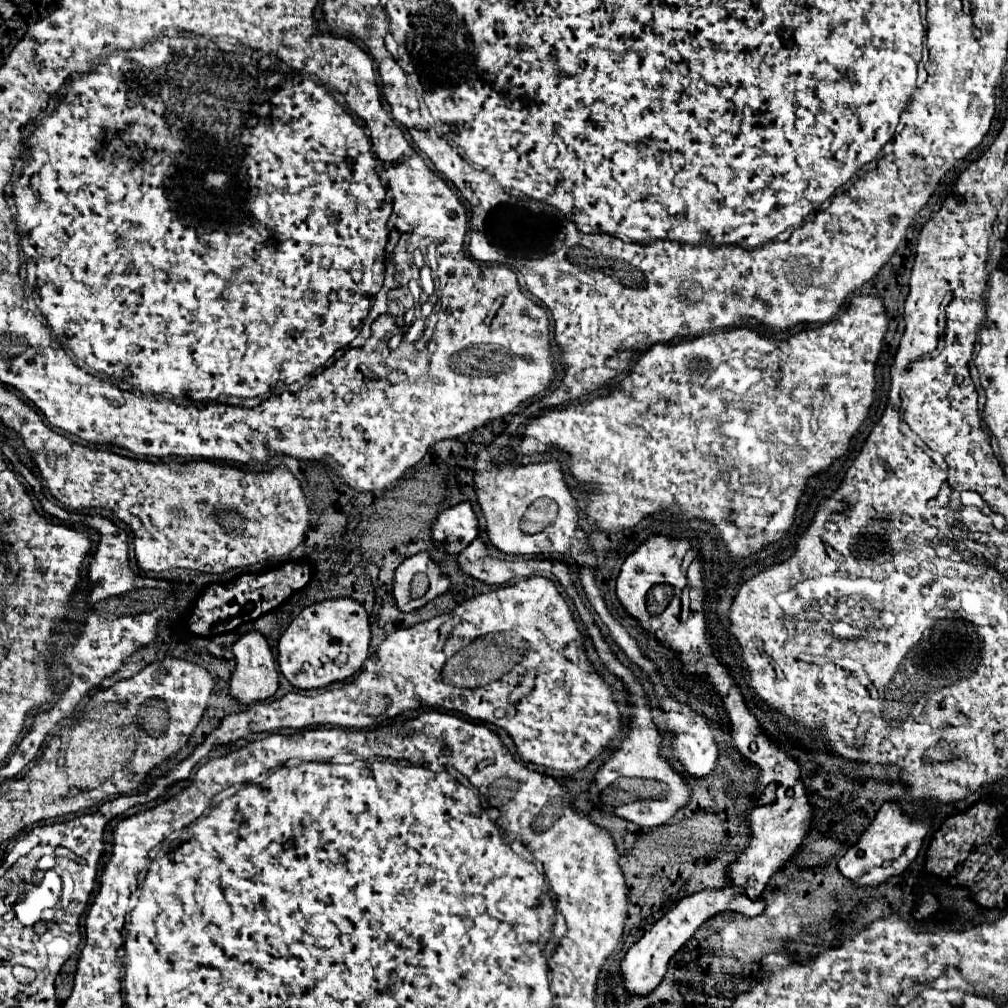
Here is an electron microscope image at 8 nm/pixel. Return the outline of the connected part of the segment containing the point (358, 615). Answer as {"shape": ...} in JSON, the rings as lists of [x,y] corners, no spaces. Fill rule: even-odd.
{"shape":[[[351,597],[327,599],[303,609],[299,617],[291,621],[279,639],[277,663],[293,687],[303,691],[321,689],[335,681],[345,681],[361,669],[369,657],[369,639],[371,627],[361,603]]]}

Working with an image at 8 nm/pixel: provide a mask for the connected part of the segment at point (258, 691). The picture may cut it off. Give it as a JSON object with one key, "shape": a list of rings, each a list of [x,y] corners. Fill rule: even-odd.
{"shape":[[[257,631],[243,635],[235,645],[233,645],[233,653],[235,653],[235,671],[231,675],[229,681],[229,695],[237,701],[237,703],[253,703],[253,701],[265,701],[269,697],[275,695],[277,691],[277,667],[275,667],[275,657],[265,641],[265,637]]]}

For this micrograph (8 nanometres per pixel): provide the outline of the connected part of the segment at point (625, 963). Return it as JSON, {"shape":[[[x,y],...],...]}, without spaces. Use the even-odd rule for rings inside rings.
{"shape":[[[733,887],[719,889],[719,891],[701,891],[701,893],[695,893],[695,895],[681,899],[627,951],[625,959],[621,961],[619,975],[621,975],[621,983],[623,983],[625,993],[631,997],[647,997],[661,983],[661,979],[667,971],[669,959],[683,947],[683,943],[699,929],[699,925],[703,921],[707,921],[709,917],[713,917],[721,911],[739,911],[743,915],[753,917],[753,915],[763,911],[763,901],[761,899],[749,901],[747,897],[737,893],[737,889],[733,889]]]}

